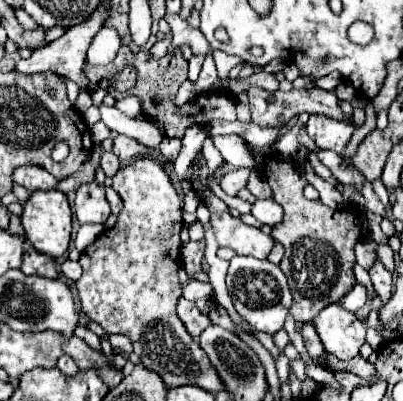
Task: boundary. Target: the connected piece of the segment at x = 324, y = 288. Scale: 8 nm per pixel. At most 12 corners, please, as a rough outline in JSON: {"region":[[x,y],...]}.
{"region":[[292,159],[262,173],[284,209],[270,235],[294,295],[312,321],[356,285],[362,221],[302,195]]}

